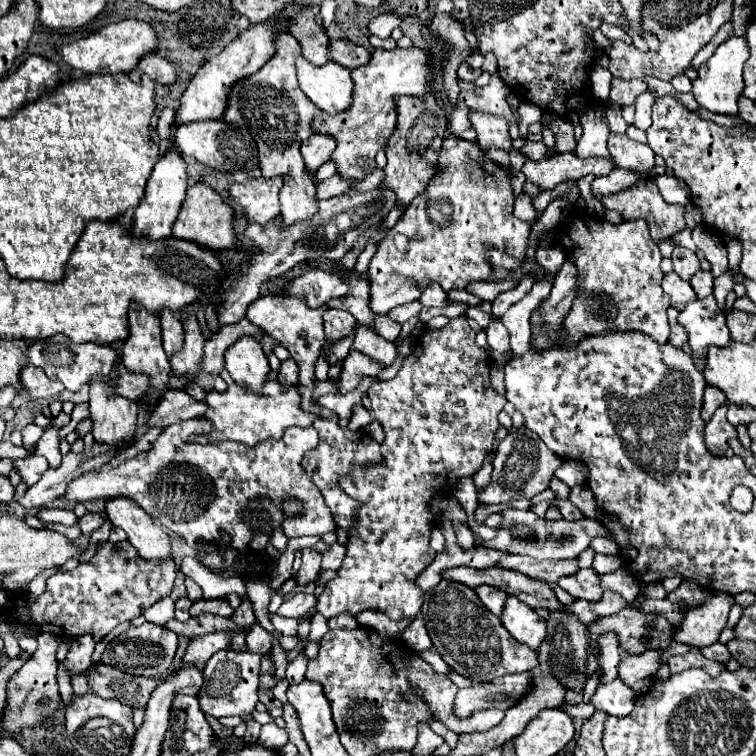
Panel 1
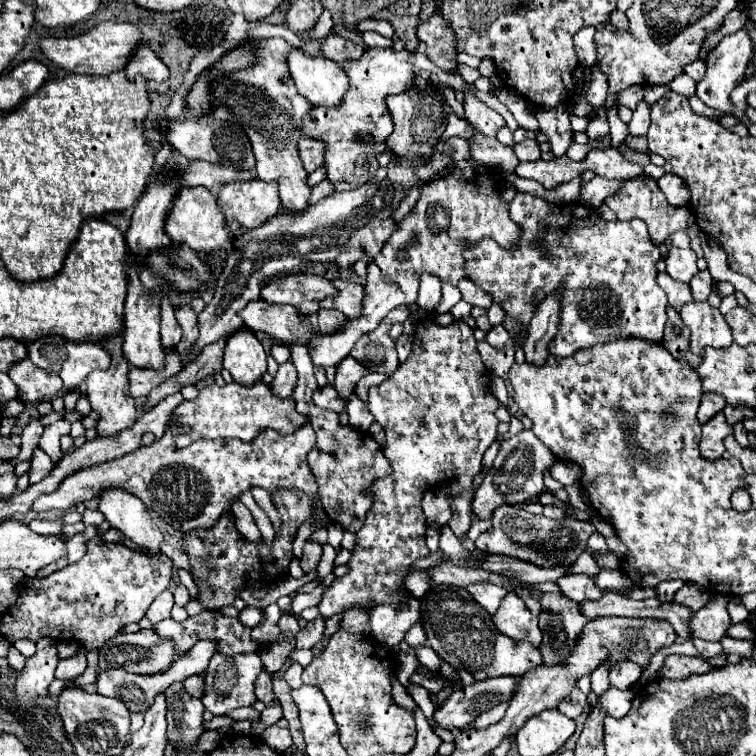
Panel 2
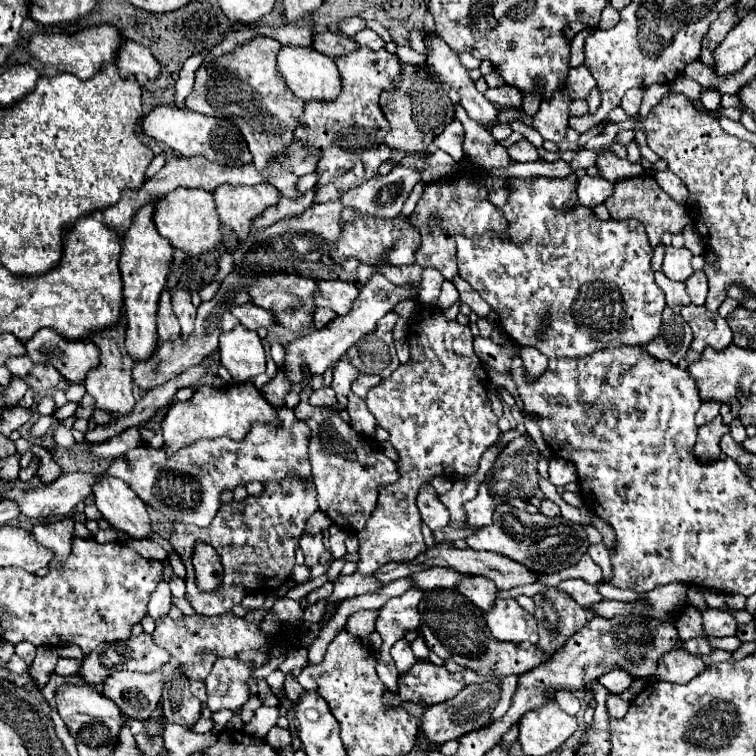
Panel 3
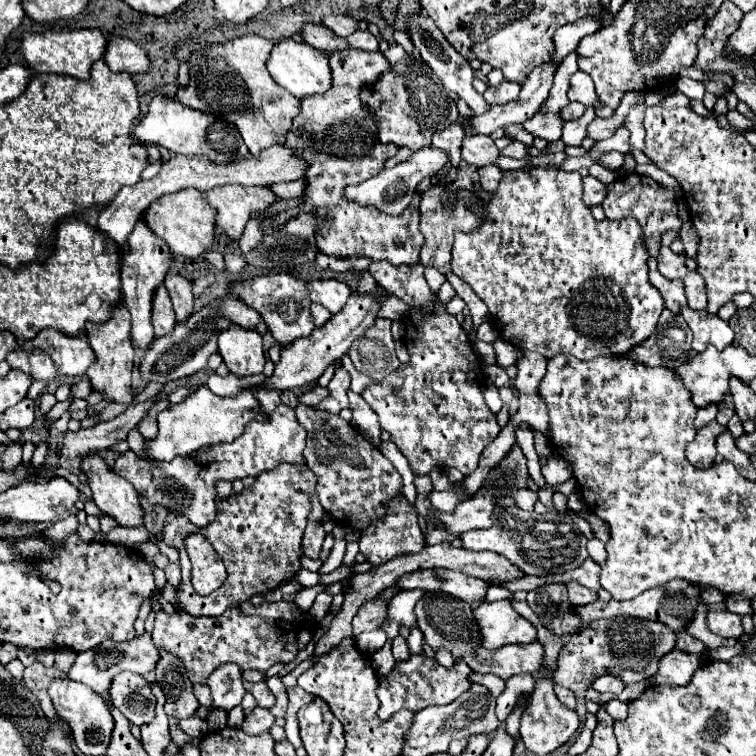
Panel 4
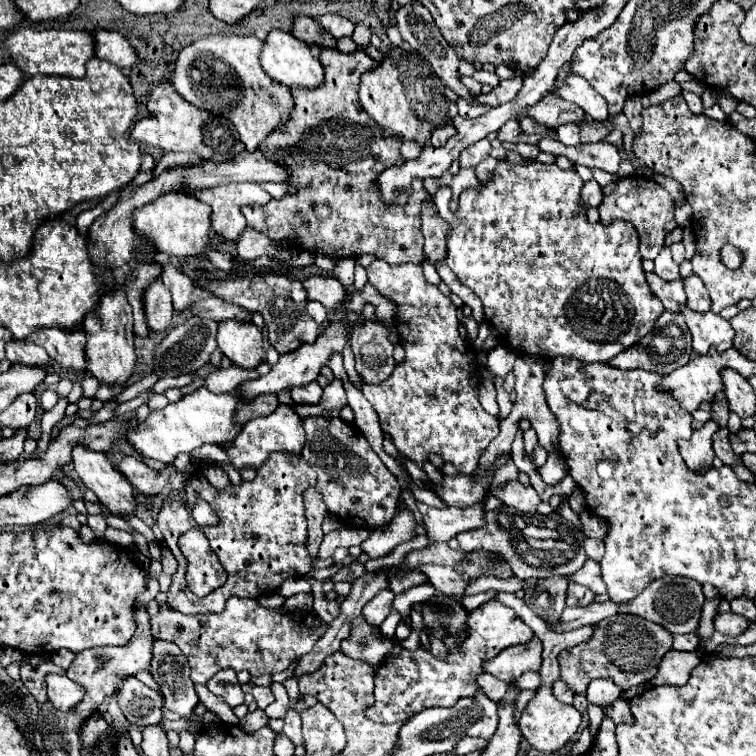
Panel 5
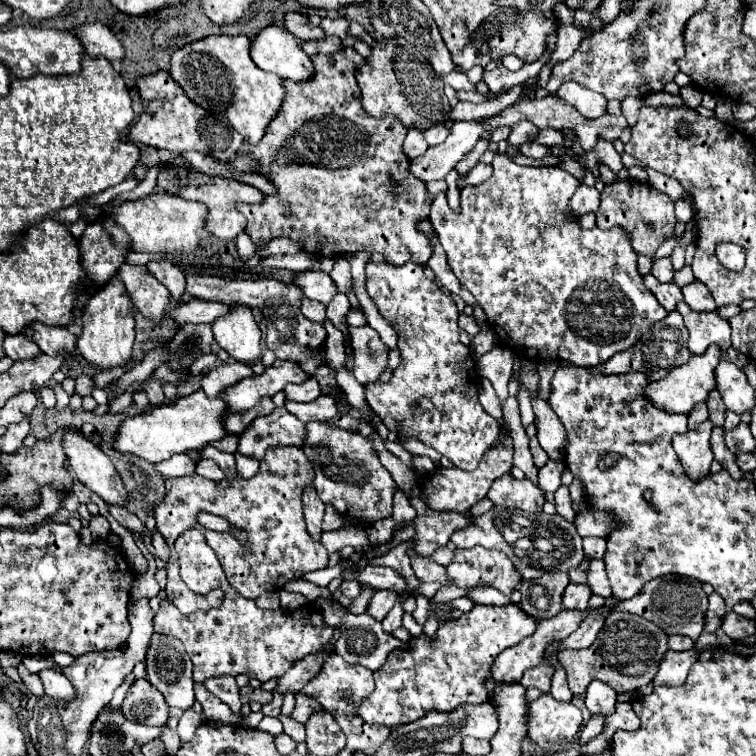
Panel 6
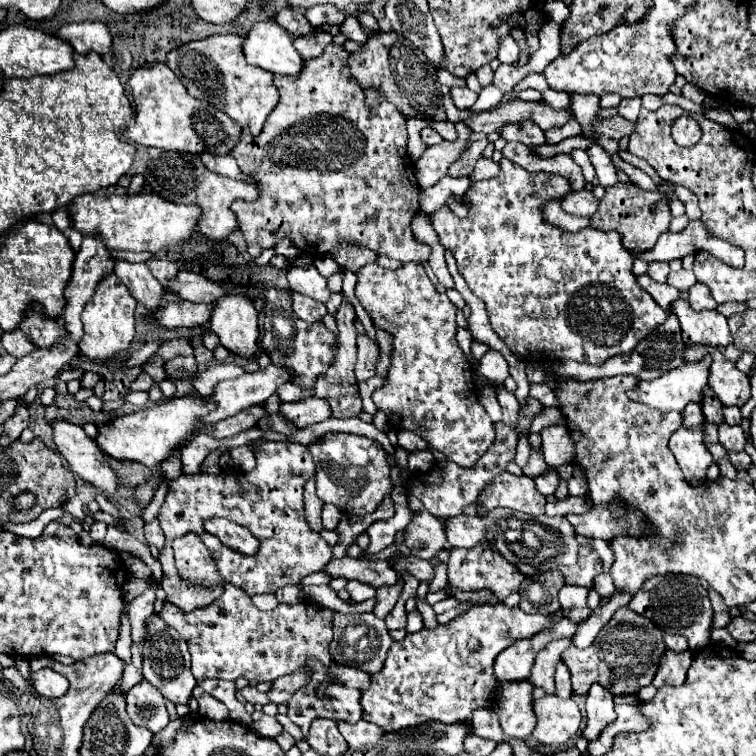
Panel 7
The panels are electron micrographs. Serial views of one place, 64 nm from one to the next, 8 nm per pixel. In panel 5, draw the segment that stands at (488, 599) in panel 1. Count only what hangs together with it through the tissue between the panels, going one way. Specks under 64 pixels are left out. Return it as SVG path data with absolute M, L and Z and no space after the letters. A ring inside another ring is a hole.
M420 566L420 572L424 572L430 580L430 584L446 594L446 596L456 596L456 598L464 598L466 594L466 586L470 586L468 580L464 580L464 576L460 576L460 572L456 572L454 568L448 566Z

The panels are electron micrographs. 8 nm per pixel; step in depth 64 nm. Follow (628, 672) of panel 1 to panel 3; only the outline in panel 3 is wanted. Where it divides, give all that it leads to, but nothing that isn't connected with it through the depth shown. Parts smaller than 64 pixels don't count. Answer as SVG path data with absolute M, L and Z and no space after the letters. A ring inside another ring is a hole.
M616 668L616 670L608 672L608 674L604 674L600 678L600 684L604 684L614 694L622 694L632 684L632 676L628 676L628 672Z

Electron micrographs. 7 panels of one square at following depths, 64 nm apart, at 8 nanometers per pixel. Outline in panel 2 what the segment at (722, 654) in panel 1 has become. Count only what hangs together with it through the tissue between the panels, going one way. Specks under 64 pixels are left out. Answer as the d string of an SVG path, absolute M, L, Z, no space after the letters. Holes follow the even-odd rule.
M694 640L694 646L696 646L696 650L700 652L700 656L704 656L704 658L716 658L716 656L720 656L720 654L724 652L720 642L704 642L704 640Z

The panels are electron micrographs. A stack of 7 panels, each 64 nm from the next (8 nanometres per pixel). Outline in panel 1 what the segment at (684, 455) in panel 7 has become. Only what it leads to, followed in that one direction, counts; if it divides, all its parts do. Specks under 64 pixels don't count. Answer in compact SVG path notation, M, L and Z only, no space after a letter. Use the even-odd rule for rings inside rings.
M728 402L722 404L714 416L710 418L710 422L706 424L706 432L704 432L704 440L706 440L706 446L708 450L714 454L714 456L724 456L726 450L730 448L728 446L728 440L732 436L736 436L736 428L726 420L726 410L728 408Z

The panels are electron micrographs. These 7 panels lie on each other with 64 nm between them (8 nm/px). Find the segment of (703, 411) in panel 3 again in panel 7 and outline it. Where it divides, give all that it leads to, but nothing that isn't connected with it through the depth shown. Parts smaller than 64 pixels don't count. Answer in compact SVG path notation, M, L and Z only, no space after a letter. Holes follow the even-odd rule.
M692 402L686 406L686 410L682 412L684 416L684 428L694 428L694 426L700 426L704 424L704 412L700 408L700 402Z

